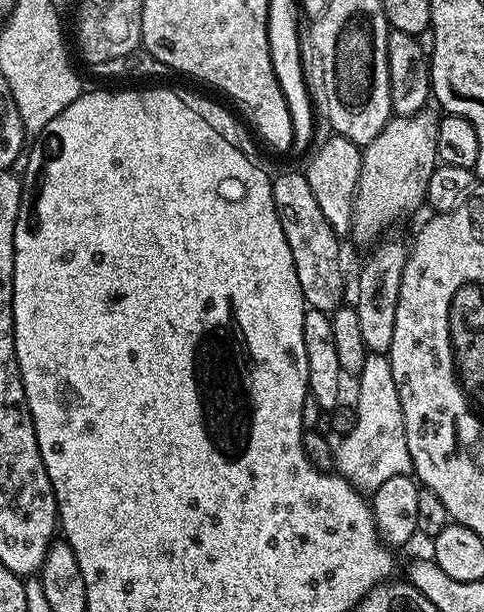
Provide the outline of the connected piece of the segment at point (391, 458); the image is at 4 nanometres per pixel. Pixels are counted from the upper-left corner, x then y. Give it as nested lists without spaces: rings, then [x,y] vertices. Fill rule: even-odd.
[[[366,353],[363,372],[356,375],[355,382],[355,428],[336,443],[335,470],[358,491],[372,492],[379,488],[379,484],[391,480],[391,476],[412,475],[413,461],[411,452],[407,452],[403,404],[399,404],[399,388],[395,388],[395,376],[391,373],[388,357],[383,354]]]

